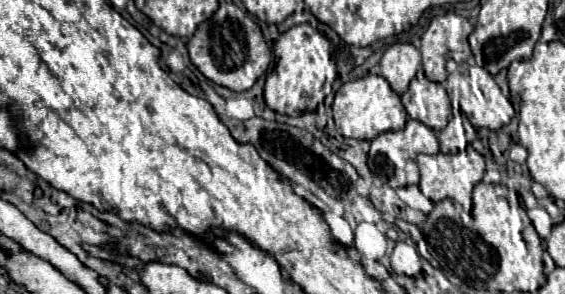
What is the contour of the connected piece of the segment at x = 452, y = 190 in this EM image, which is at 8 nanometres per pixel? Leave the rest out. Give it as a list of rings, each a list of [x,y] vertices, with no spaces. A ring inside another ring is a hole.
[[[463,150],[459,154],[435,154],[435,156],[427,156],[427,154],[419,154],[417,156],[417,166],[421,172],[421,182],[419,182],[419,190],[433,202],[441,202],[445,198],[451,198],[455,202],[459,202],[463,206],[465,212],[471,212],[471,192],[473,186],[483,178],[485,174],[485,160],[481,154],[477,154],[475,150]]]

